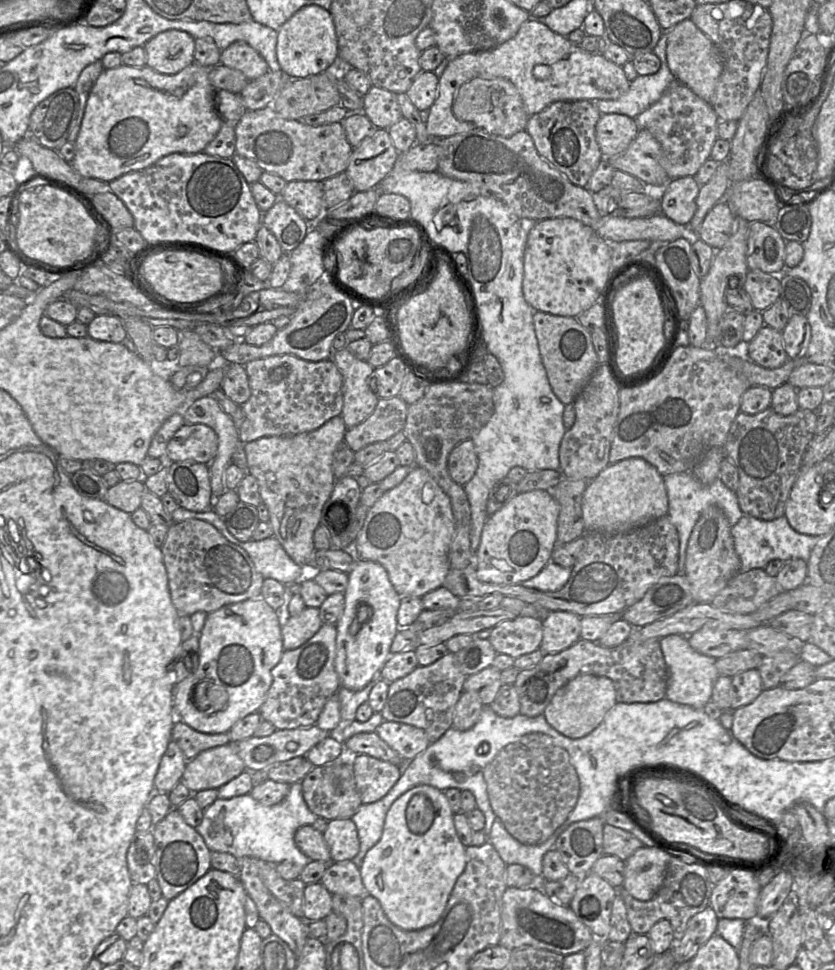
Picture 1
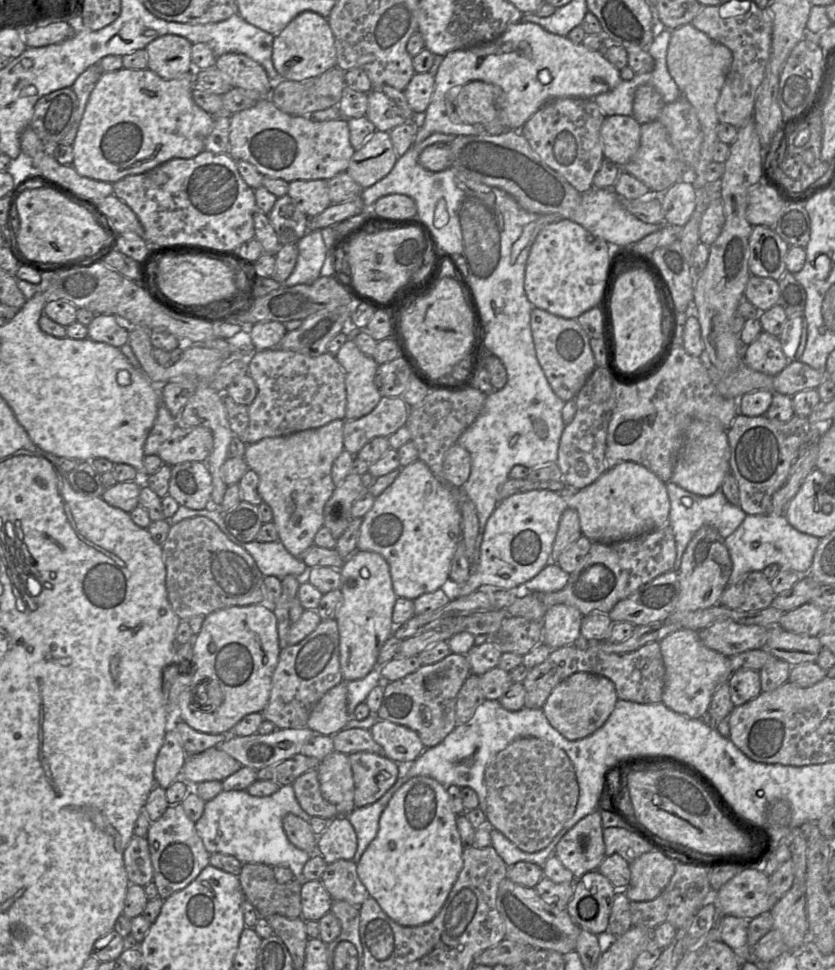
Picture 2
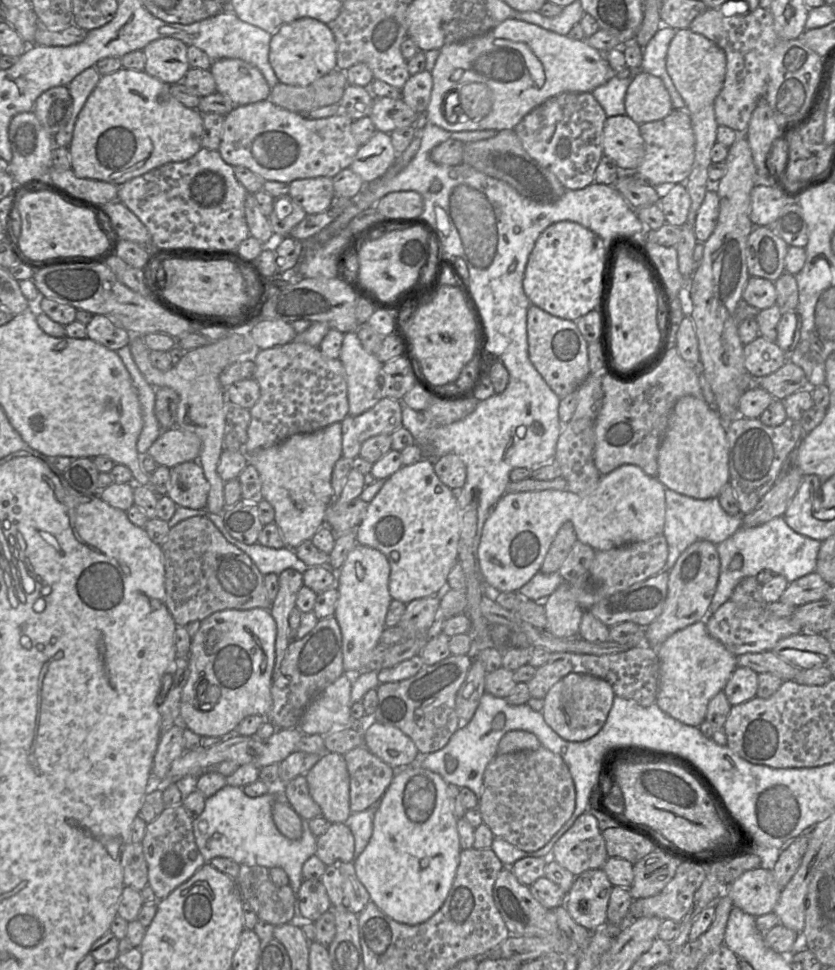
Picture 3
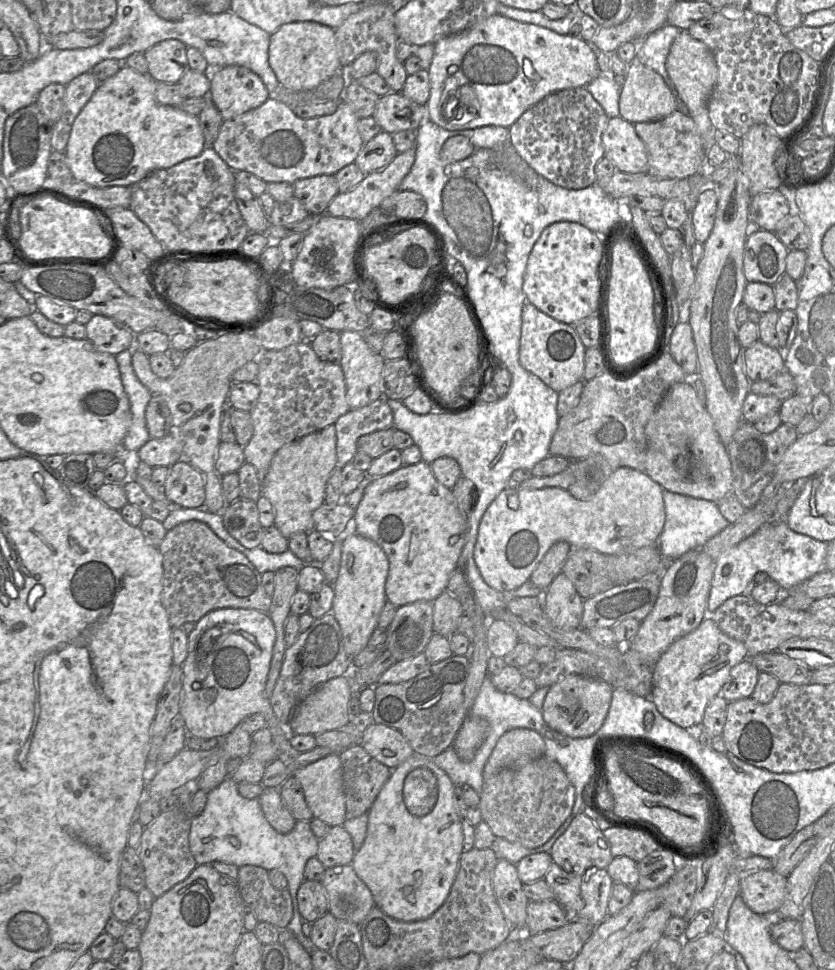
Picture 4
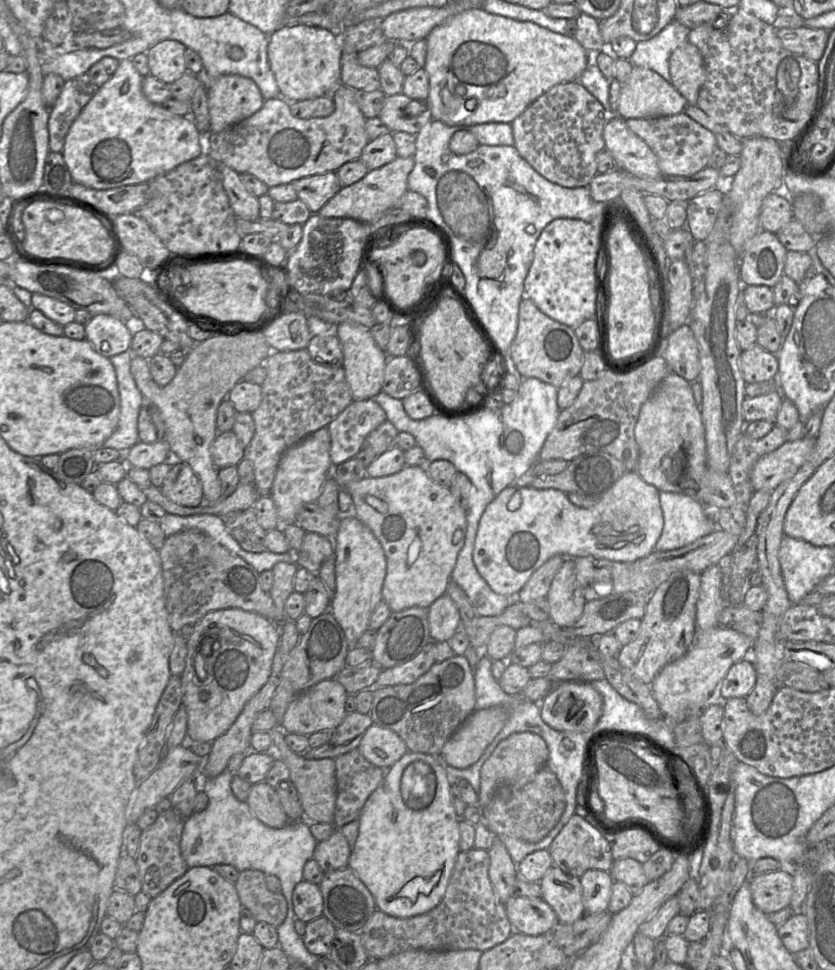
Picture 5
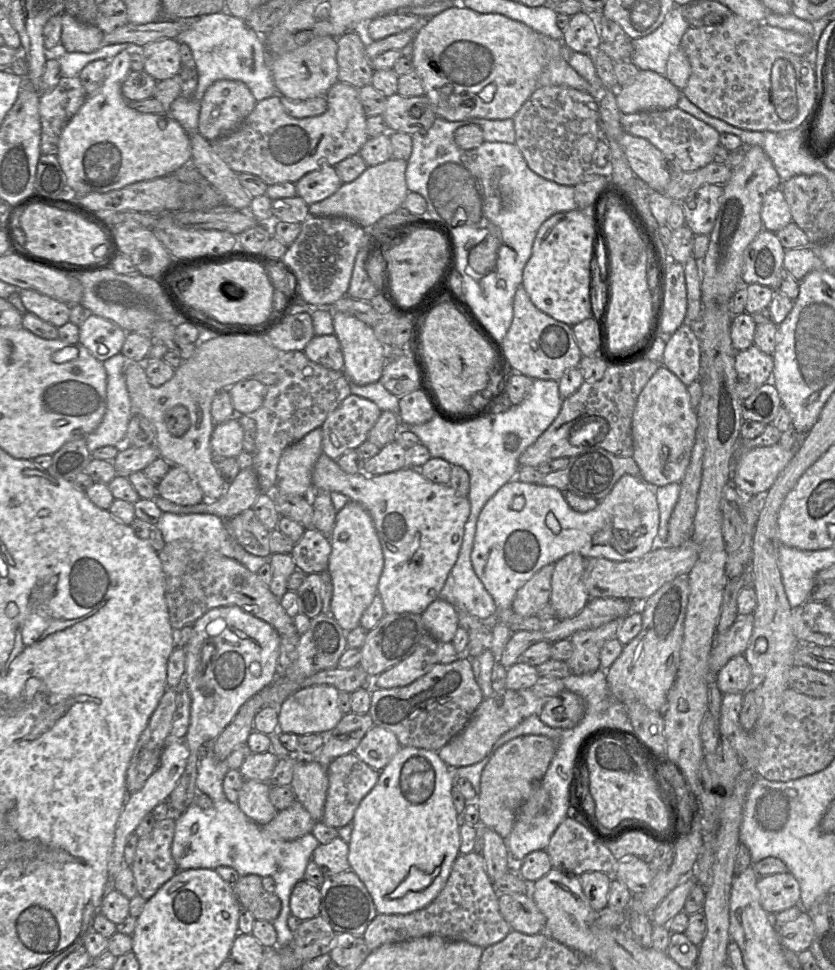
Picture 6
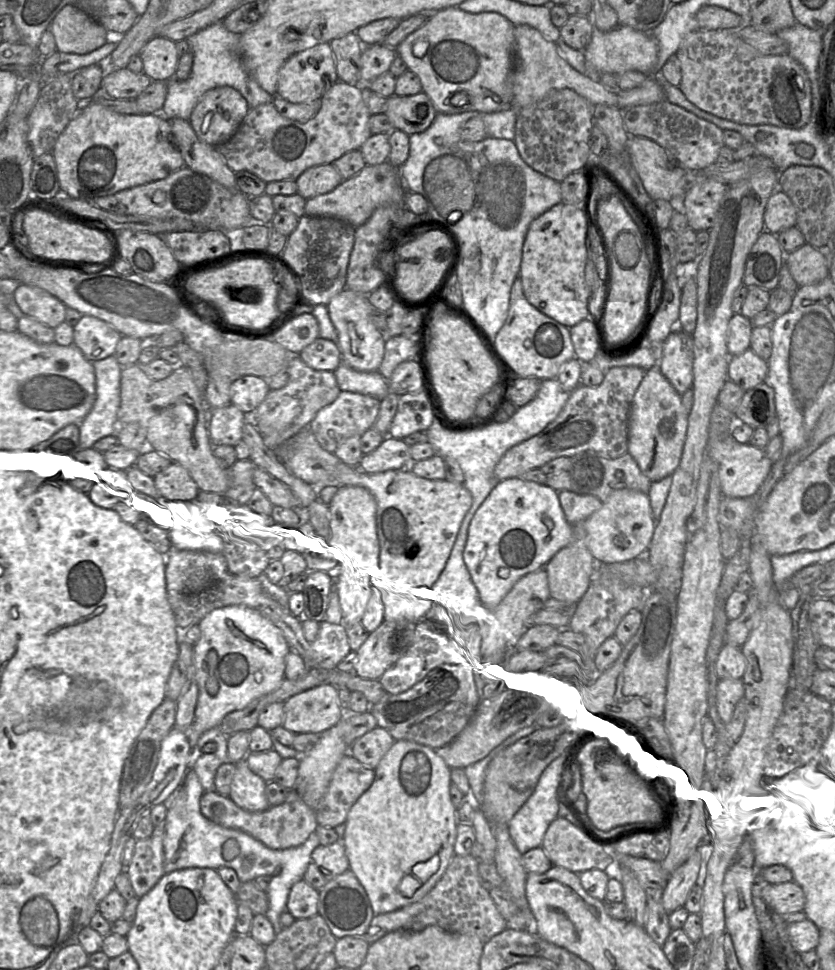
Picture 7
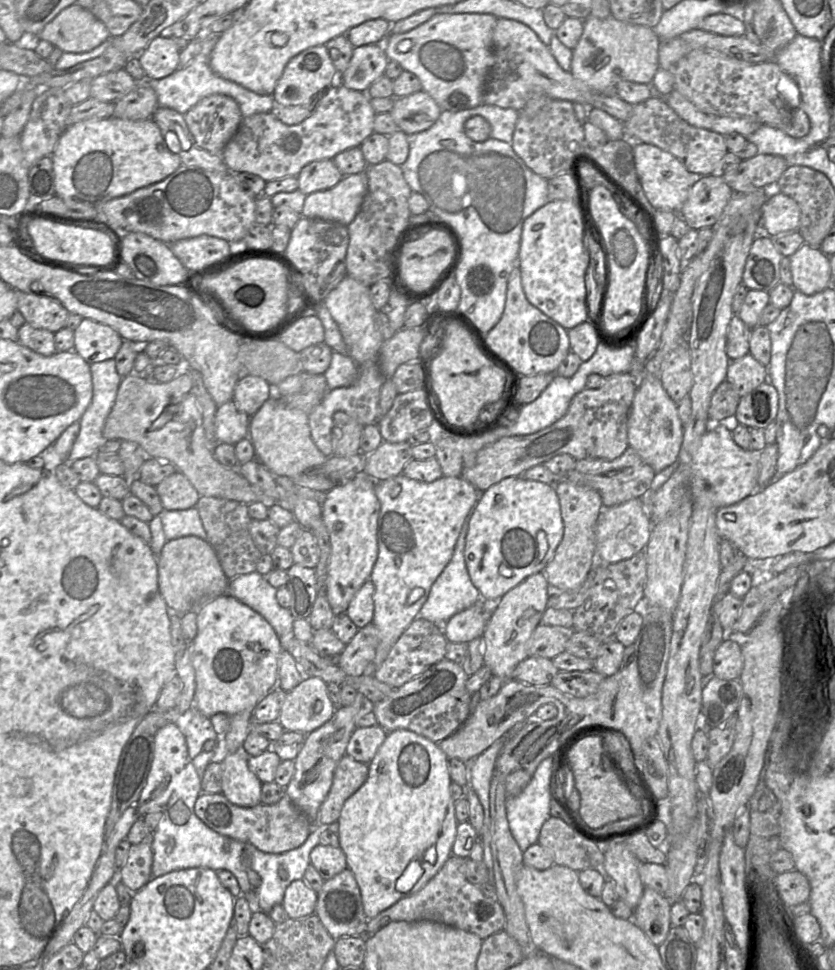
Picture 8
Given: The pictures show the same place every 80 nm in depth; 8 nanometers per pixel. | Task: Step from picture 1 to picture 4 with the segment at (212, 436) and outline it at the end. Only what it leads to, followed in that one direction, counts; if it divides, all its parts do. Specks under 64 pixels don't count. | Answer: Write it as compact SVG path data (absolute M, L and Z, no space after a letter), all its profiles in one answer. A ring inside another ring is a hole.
M171 434L162 438L150 439L136 453L140 461L151 467L171 467L183 458L182 442Z

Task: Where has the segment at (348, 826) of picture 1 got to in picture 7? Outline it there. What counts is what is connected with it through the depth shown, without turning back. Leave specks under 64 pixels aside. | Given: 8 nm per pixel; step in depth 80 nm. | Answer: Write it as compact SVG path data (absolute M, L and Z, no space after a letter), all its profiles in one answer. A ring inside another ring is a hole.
M337 841L330 845L319 845L312 852L312 862L329 881L349 870L349 861L344 844Z

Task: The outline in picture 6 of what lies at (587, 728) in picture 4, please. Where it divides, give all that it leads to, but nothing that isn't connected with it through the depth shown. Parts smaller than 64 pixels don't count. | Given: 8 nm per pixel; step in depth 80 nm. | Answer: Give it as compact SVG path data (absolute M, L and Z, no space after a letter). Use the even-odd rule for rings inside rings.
M566 689L545 700L539 711L539 719L551 728L571 729L583 718L583 699Z

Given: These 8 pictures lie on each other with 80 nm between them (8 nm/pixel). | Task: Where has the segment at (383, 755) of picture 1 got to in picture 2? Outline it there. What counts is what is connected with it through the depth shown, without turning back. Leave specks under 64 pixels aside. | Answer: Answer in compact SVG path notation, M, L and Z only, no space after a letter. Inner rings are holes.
M344 728L332 736L334 752L350 755L355 752L369 752L383 755L382 747L375 742L371 733L362 728Z

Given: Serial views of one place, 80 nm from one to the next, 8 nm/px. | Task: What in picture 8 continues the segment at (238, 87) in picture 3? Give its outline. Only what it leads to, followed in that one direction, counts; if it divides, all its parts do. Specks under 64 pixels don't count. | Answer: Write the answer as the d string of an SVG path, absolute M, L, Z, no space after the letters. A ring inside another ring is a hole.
M223 94L201 99L184 116L197 146L212 154L221 153L243 121L238 103Z

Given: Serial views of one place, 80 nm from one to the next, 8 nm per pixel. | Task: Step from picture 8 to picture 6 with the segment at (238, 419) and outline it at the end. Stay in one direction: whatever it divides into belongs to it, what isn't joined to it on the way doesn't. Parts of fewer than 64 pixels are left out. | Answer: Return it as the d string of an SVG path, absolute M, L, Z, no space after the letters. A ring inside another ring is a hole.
M233 416L225 422L214 425L213 432L211 435L211 449L213 455L215 456L215 465L216 465L216 459L237 457L243 451L243 428L237 416Z

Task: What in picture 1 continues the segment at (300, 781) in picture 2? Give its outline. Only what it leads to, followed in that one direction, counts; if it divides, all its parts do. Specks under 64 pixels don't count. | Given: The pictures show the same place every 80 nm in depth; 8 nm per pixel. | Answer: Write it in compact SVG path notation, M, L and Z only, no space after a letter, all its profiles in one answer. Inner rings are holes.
M334 763L313 767L301 786L309 810L329 821L351 819L362 805L357 785L354 790L336 792Z

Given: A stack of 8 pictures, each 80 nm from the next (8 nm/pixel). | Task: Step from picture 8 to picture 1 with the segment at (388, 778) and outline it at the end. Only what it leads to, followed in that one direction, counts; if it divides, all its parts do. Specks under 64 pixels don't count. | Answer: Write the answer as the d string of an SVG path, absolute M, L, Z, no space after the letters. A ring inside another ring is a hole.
M421 785L408 790L392 804L385 818L382 837L367 852L359 870L366 894L379 901L387 918L398 928L413 931L432 926L440 919L465 866L465 846L458 838L454 813L444 792Z

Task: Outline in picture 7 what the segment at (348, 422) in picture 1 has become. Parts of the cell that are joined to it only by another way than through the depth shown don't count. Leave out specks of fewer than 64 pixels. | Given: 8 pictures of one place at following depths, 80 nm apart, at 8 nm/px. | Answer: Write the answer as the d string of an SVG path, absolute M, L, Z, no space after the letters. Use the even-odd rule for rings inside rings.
M345 288L330 300L327 308L338 335L342 362L356 371L378 371L385 353L385 339L371 321L368 295Z

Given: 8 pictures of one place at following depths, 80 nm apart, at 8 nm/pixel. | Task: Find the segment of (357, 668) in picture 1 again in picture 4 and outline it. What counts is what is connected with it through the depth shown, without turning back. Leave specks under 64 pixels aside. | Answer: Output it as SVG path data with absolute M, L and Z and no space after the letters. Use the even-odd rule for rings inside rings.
M358 533L343 540L340 570L332 584L335 593L332 613L340 625L344 649L350 658L368 646L373 631L378 627L379 616L387 602L385 584L388 571L388 557L376 542Z

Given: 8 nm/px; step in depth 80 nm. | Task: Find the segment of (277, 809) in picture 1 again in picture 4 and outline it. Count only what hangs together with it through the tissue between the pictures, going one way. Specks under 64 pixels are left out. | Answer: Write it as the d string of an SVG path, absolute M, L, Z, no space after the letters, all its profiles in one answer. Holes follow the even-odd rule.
M227 777L218 787L207 793L207 803L204 811L193 817L189 834L189 848L198 865L211 864L213 862L223 862L239 867L246 865L258 866L270 870L279 870L282 872L287 881L287 889L291 895L293 905L293 916L287 928L301 945L310 954L315 949L310 938L302 932L302 923L307 922L302 918L298 909L297 892L300 885L305 880L304 870L307 861L316 857L318 852L319 839L313 834L310 822L305 820L296 821L294 829L288 834L278 833L266 820L258 799L243 798L237 788L238 784L231 778Z

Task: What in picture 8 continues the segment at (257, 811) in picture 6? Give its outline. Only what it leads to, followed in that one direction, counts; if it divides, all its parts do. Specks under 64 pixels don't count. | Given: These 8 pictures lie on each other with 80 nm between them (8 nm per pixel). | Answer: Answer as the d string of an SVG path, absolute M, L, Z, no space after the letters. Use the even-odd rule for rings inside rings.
M229 753L222 761L222 795L232 804L250 808L261 804L262 782L250 771L248 756Z

